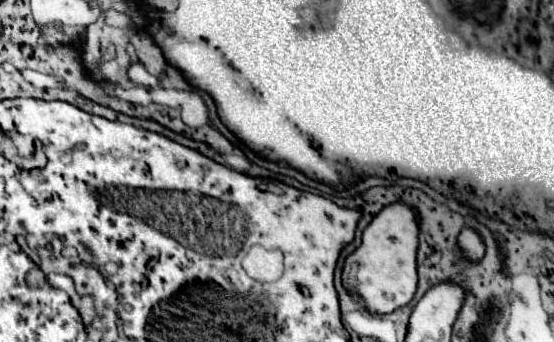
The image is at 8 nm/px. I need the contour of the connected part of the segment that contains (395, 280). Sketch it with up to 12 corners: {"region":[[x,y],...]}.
{"region":[[386,205],[344,263],[372,313],[416,293],[420,217]]}

